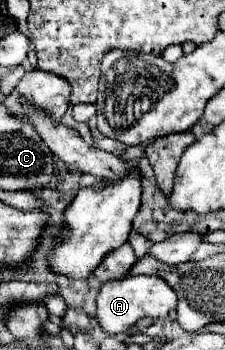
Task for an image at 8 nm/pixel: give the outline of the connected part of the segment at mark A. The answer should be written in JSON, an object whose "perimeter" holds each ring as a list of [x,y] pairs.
{"perimeter":[[[135,276],[125,280],[109,280],[97,296],[97,322],[109,334],[127,332],[139,318],[165,318],[177,308],[175,290],[157,276]]]}

